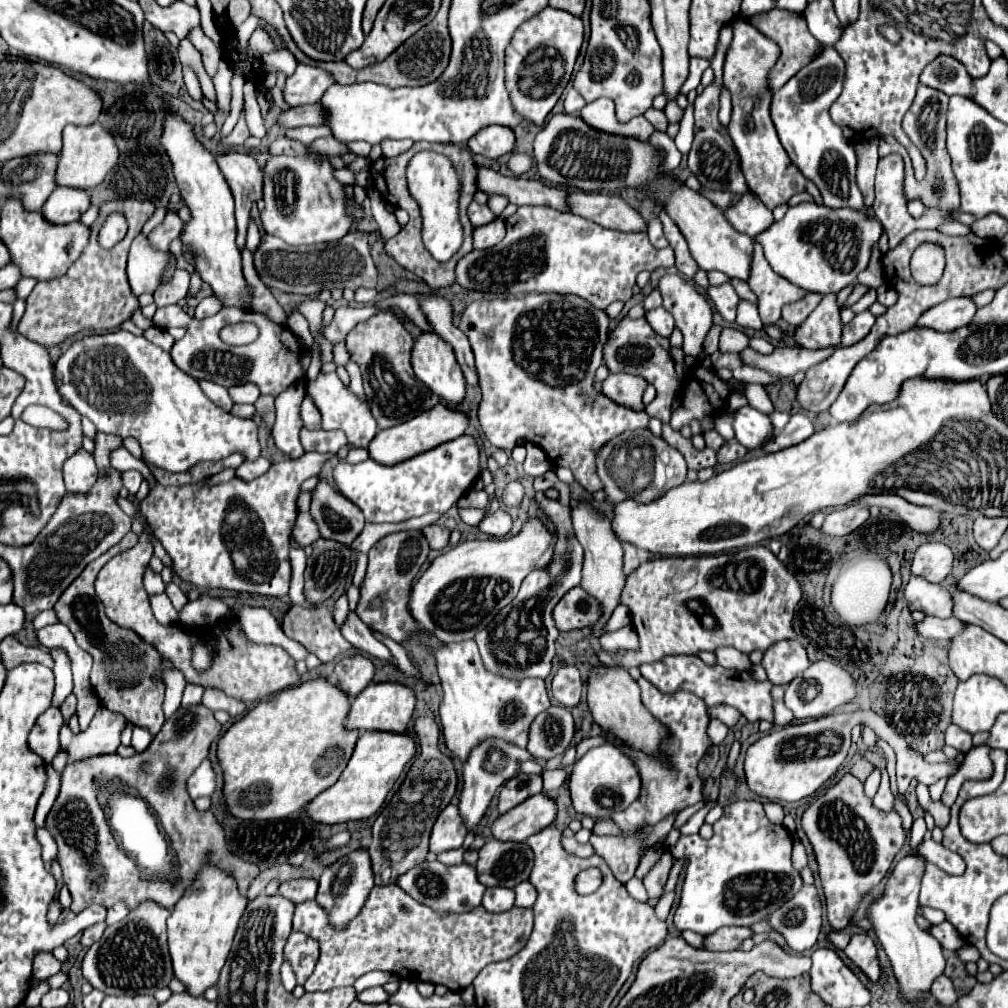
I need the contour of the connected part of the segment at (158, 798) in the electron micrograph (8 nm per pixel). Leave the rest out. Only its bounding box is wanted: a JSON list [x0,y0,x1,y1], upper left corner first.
[46,706,258,912]

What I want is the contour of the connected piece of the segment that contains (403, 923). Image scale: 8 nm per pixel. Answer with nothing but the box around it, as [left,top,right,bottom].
[292,884,532,992]

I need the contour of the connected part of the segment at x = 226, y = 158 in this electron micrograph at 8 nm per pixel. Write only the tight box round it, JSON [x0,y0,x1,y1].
[216,152,264,248]

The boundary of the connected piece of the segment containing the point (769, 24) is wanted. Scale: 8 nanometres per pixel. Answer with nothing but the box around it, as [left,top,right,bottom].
[749,8,822,92]

